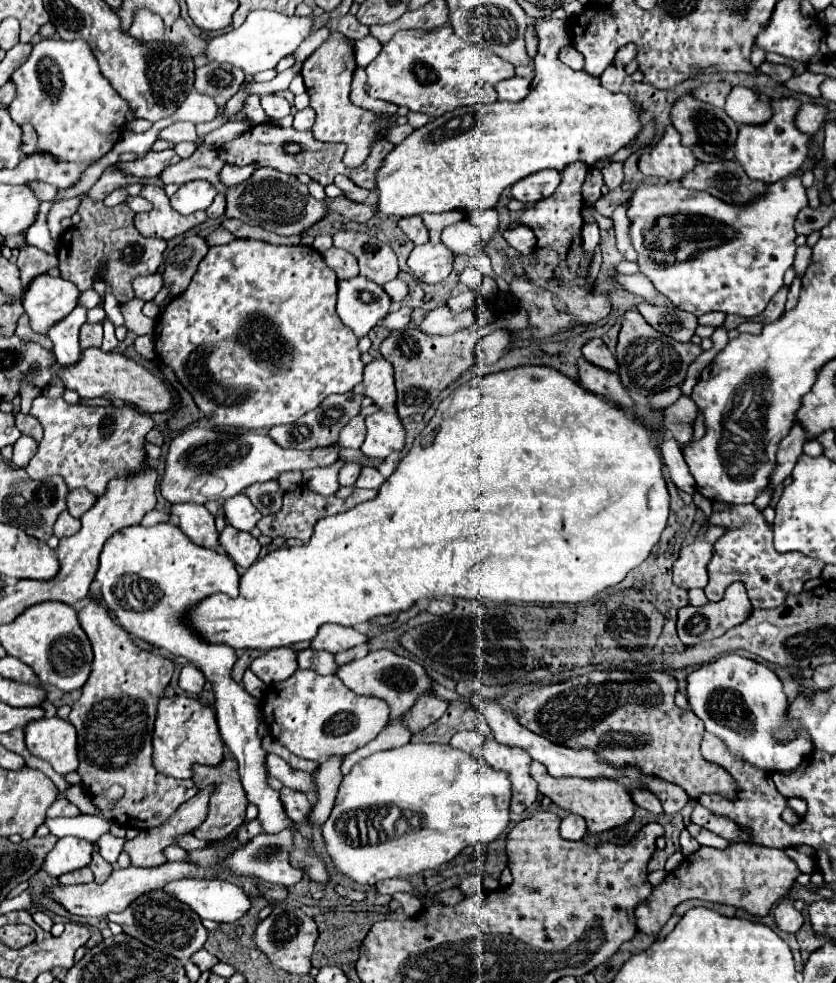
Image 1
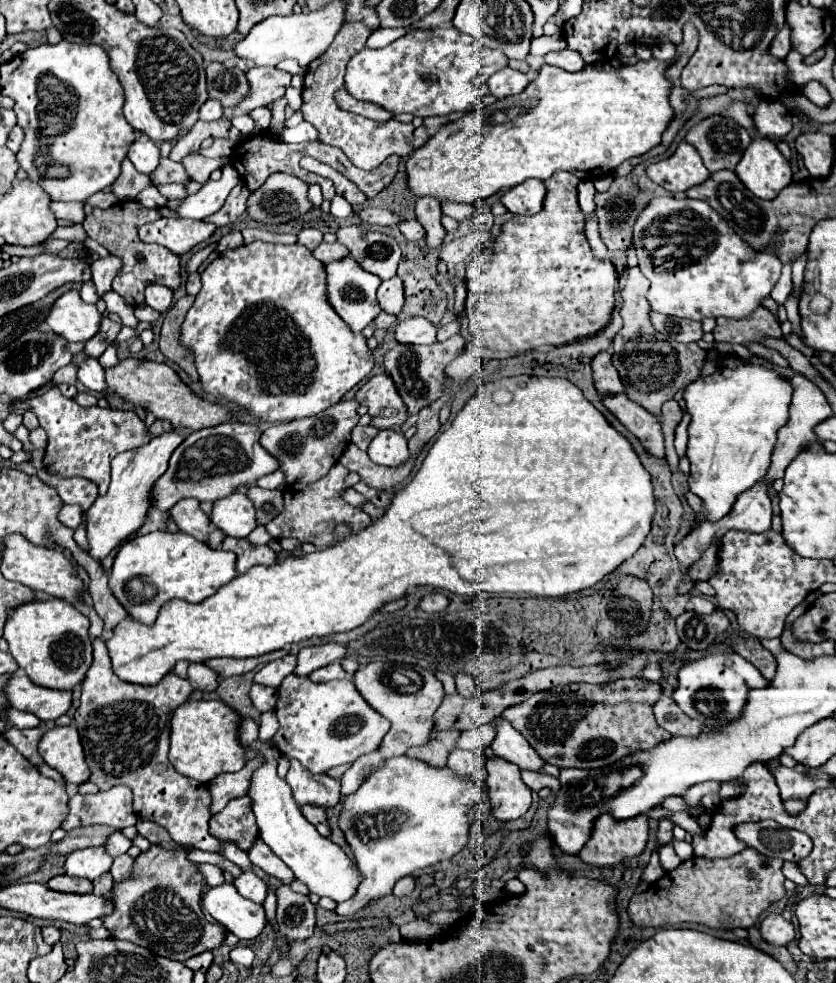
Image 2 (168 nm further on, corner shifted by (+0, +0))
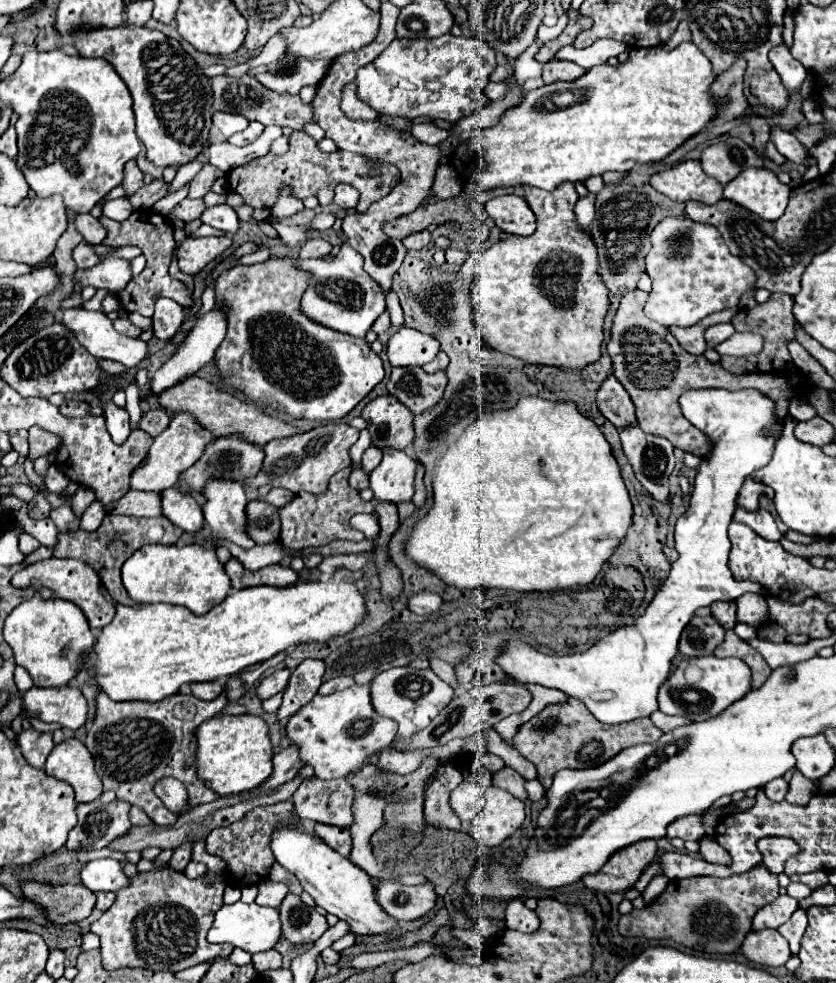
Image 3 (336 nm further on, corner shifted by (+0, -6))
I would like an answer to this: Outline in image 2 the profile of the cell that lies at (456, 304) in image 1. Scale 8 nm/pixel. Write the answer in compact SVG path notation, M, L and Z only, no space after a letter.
M456 319L456 321L450 321L450 323L442 325L442 327L438 329L438 341L444 341L444 339L448 339L448 337L456 335L456 333L460 333L460 319Z

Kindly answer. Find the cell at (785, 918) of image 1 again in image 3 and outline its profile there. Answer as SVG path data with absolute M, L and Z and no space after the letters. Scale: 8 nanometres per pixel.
M776 929L750 931L740 949L748 961L766 967L786 965L786 961L792 955L786 939Z

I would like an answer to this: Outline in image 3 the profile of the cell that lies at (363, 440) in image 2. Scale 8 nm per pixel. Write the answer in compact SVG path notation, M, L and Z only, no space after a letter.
M370 447L370 449L364 453L362 469L364 469L366 473L372 473L372 471L380 465L380 459L382 459L382 451L376 449L376 447Z

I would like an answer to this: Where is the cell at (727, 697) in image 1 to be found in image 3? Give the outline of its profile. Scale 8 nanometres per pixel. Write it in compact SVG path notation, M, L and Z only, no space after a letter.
M690 657L684 659L668 677L668 681L658 691L658 709L664 715L680 715L690 721L710 719L720 715L730 703L744 697L750 691L750 667L738 657L718 659L708 657Z

